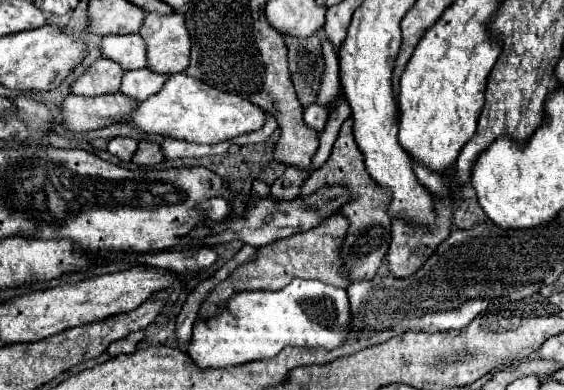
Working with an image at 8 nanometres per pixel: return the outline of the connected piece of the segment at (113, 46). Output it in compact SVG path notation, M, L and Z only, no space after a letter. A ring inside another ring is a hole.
M109 35L101 41L101 53L117 61L125 71L147 67L145 41L141 35Z

